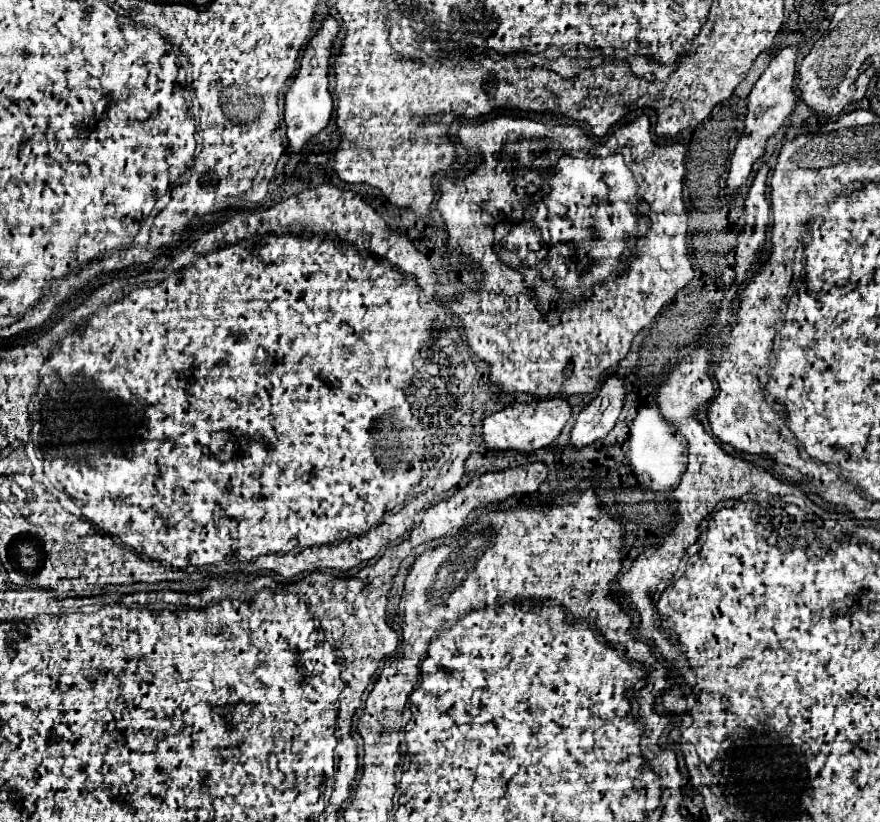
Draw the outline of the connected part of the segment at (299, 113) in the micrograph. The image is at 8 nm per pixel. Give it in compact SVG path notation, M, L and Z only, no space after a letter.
M327 17L323 21L323 27L315 33L311 43L307 45L301 65L297 71L297 77L289 91L285 93L285 123L287 123L287 139L291 151L299 153L307 141L317 135L321 129L327 127L331 113L333 113L333 99L329 93L329 59L333 57L333 39L337 37L339 25L333 17Z

